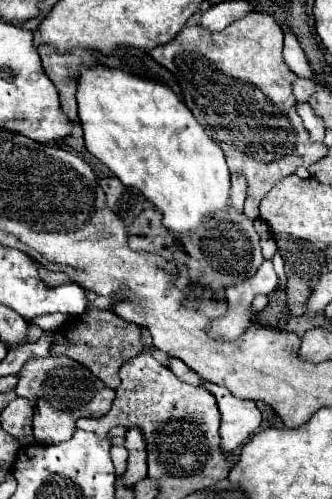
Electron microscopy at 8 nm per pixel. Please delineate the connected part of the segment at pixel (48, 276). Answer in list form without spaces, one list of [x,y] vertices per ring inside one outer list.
[[[40,263],[38,265],[38,277],[44,281],[46,287],[58,287],[58,285],[64,285],[64,283],[72,283],[72,279],[66,275],[66,273],[54,273],[46,267],[42,267]]]

